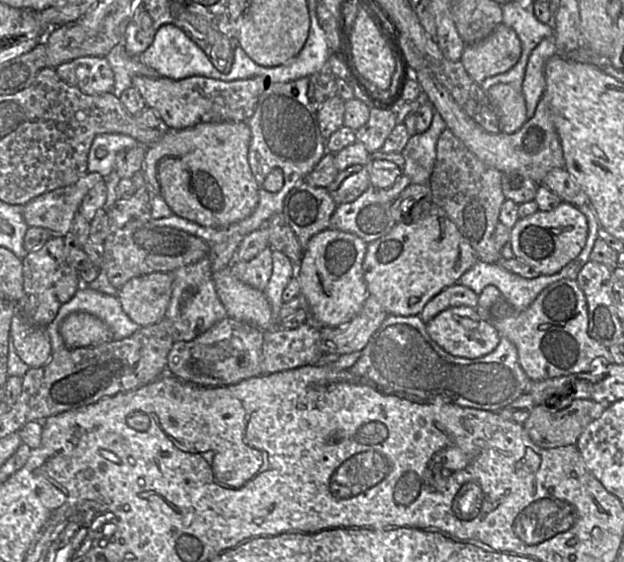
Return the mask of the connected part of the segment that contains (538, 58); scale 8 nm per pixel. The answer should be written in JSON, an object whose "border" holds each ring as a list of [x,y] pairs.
{"border":[[[554,29],[553,35],[543,39],[534,50],[531,52],[528,63],[525,70],[524,80],[522,84],[522,94],[526,103],[526,118],[527,121],[532,118],[535,114],[535,110],[539,103],[539,99],[542,97],[545,90],[545,76],[544,76],[544,67],[549,58],[556,55],[556,45],[555,45],[555,37],[554,37]]]}

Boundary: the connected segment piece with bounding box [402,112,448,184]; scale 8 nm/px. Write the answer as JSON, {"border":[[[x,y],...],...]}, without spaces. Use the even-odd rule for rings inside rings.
{"border":[[[435,112],[429,129],[410,137],[402,155],[405,160],[404,175],[410,178],[412,184],[429,184],[437,157],[437,141],[447,128],[444,119]]]}

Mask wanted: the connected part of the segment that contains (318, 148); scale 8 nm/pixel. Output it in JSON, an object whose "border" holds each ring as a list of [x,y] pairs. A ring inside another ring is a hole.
{"border":[[[302,77],[286,83],[270,83],[260,95],[254,114],[246,122],[251,130],[248,161],[259,189],[258,205],[250,216],[226,228],[216,229],[202,226],[176,214],[152,219],[151,222],[157,226],[183,230],[203,239],[211,246],[231,236],[242,236],[241,242],[246,235],[259,229],[273,215],[283,213],[287,194],[304,182],[306,175],[314,169],[327,152],[326,140],[320,133],[317,111],[312,107],[307,95],[309,82],[310,77]],[[276,168],[283,171],[283,186],[277,192],[269,192],[264,189],[264,181]]]}

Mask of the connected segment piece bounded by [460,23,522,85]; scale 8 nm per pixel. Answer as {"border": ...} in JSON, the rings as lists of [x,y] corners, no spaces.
{"border":[[[500,23],[486,38],[466,45],[460,62],[469,76],[480,85],[488,77],[502,74],[516,65],[521,56],[516,32]]]}

